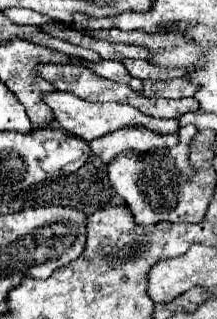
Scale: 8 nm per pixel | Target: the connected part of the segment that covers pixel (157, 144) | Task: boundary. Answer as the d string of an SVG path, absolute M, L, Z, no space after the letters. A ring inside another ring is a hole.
M121 128L115 130L113 134L95 138L93 142L89 142L89 146L93 154L97 154L107 164L125 150L147 152L157 148L171 148L177 142L179 140L175 140L175 134L153 134L151 130L145 128Z

